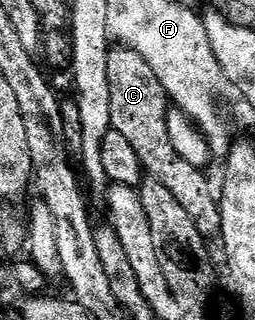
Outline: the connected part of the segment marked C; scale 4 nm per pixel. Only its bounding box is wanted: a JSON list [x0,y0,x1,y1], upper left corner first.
[109,46,223,237]

